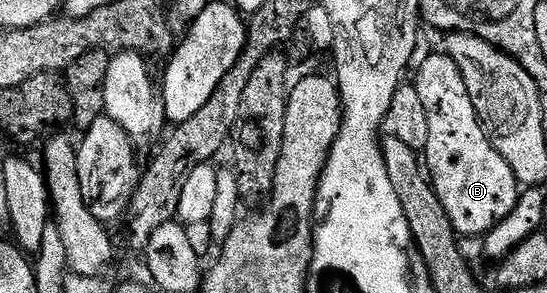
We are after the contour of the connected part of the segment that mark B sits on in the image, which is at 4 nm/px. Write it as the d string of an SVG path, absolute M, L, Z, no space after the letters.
M444 53L438 55L429 55L421 63L421 68L417 71L417 80L415 86L419 93L419 101L423 103L423 109L427 113L427 145L423 148L423 156L425 155L425 163L423 159L423 167L429 170L427 174L428 182L431 184L431 190L437 195L439 205L443 209L443 213L449 218L449 223L452 225L454 232L458 236L478 235L484 237L489 234L492 227L496 227L499 221L503 221L507 217L507 213L511 213L511 209L515 209L517 197L519 194L519 184L515 173L511 173L511 165L507 165L507 161L503 161L503 157L499 157L499 153L495 153L495 149L491 145L491 141L485 135L485 130L481 127L479 117L475 113L475 109L471 105L471 97L467 93L467 85L463 81L463 73L459 73L459 65L455 65L455 61L451 61L451 57Z

